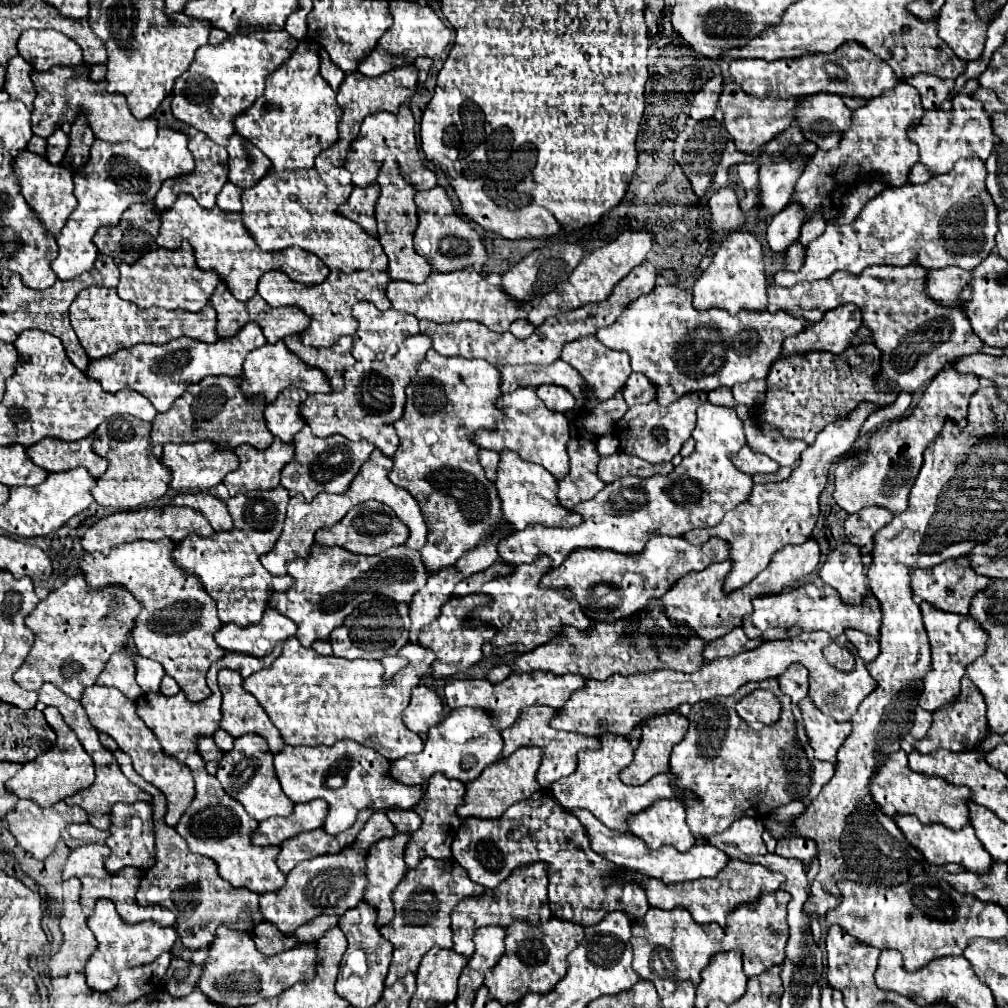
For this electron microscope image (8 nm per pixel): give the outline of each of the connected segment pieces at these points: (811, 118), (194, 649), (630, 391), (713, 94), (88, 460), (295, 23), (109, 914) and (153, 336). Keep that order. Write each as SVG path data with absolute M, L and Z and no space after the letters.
M836 94L808 96L794 116L806 138L822 150L836 148L844 130L848 130L848 122L852 122L852 112Z
M170 538L158 542L136 540L118 546L108 556L96 552L92 564L80 564L80 572L86 576L90 588L122 584L144 602L144 610L136 618L136 628L132 632L136 648L142 656L160 662L166 674L186 692L188 700L202 702L210 694L206 684L208 668L226 654L214 640L214 634L222 624L216 614L216 602L212 602L212 596L200 586L200 578L176 566L176 560L172 558L176 546L178 544Z
M632 372L630 378L624 384L624 400L628 406L636 404L648 404L650 400L656 398L656 386L644 378L644 374Z
M714 76L702 84L702 88L696 92L692 108L690 108L690 116L694 120L704 120L704 118L714 116L714 110L718 106L718 96L722 92L722 84L724 84L722 76Z
M44 438L36 446L30 446L28 456L40 468L48 472L62 472L72 470L76 466L84 466L94 478L102 476L108 460L94 452L94 438L82 438L80 442L56 442L54 438Z
M288 18L284 30L288 30L288 34L296 40L302 40L306 36L306 18Z
M98 900L94 912L88 916L88 926L94 932L98 940L96 952L86 962L86 980L88 986L92 986L98 992L108 992L116 988L118 972L122 968L134 968L152 962L156 956L160 956L164 950L170 950L178 938L174 928L162 928L156 922L140 922L140 924L126 924L120 914L116 912L114 902Z
M90 286L86 290L82 290L78 294L78 298L72 302L70 306L70 322L72 328L76 332L76 336L80 338L80 344L84 346L84 350L90 354L92 360L114 354L120 348L130 348L134 344L166 344L174 338L180 336L190 336L190 338L198 338L202 342L216 342L220 340L220 336L216 334L216 312L212 310L212 306L206 306L200 312L188 312L188 310L164 310L164 308L144 308L140 310L136 304L122 300L116 294L116 288L98 288L98 286Z

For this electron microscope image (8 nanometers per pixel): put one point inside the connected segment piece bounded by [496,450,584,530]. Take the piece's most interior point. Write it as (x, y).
(528, 491)

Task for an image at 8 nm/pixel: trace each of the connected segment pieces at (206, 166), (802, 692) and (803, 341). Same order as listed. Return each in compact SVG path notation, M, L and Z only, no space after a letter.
M196 132L194 136L190 136L188 148L190 148L190 152L192 152L192 156L194 156L196 168L194 168L192 174L188 174L188 176L180 176L180 178L174 178L174 180L164 182L164 186L160 188L160 192L158 192L156 198L154 198L156 206L162 208L162 210L170 208L172 202L174 202L174 198L176 198L178 194L182 194L182 192L184 192L184 194L192 194L200 206L212 208L212 206L216 206L216 196L220 194L220 190L222 190L224 184L228 182L228 154L226 154L226 150L224 150L222 146L214 144L204 132Z
M802 664L790 666L778 678L778 682L782 682L782 692L788 694L794 704L798 704L800 698L808 696L808 668L802 666Z
M854 304L838 306L836 310L828 310L824 318L816 324L810 324L804 332L786 338L782 346L782 356L794 352L810 352L810 350L826 350L832 354L840 354L852 344L856 330L860 328L860 308Z

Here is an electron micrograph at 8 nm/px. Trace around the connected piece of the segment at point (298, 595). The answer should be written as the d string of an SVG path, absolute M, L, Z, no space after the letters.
M314 544L308 558L298 558L296 562L288 564L288 574L294 578L294 584L288 592L270 598L270 604L296 622L296 638L302 642L302 646L312 646L316 640L326 640L328 634L340 626L344 616L362 602L372 598L410 602L416 590L420 590L428 578L422 560L420 568L416 568L416 550L406 546L396 546L388 550L386 556L364 556L352 554L340 546L324 550L324 546Z

